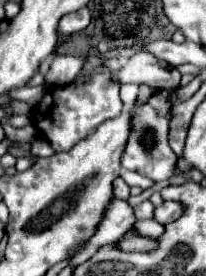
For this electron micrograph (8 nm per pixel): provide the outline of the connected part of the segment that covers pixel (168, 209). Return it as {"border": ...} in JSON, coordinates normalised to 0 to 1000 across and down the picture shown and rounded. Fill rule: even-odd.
{"border":[[[801,728],[782,750],[752,757],[752,801],[782,808],[782,815],[811,815],[830,801],[850,801],[869,779],[879,779],[888,750],[850,728]]]}

